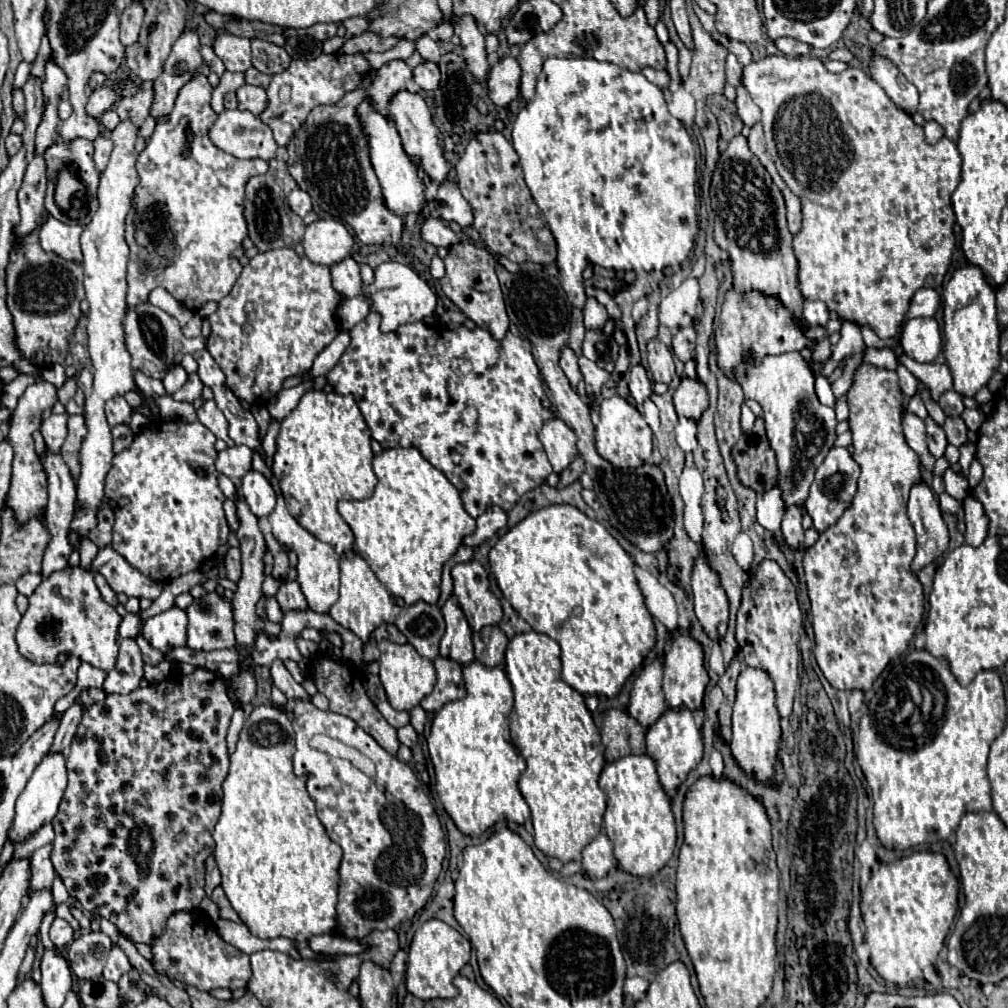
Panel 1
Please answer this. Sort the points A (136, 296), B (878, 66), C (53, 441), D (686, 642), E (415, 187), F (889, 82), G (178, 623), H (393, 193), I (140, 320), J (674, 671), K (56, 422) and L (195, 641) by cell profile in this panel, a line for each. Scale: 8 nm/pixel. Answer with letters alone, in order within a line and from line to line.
A
B F
C K
D J
E H
G
I
L

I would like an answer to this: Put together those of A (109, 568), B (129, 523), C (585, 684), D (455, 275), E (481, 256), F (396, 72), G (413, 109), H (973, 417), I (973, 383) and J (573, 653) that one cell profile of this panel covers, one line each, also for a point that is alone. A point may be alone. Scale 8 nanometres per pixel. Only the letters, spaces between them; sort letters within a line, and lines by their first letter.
A
B
C J
D E
F
G
H
I

